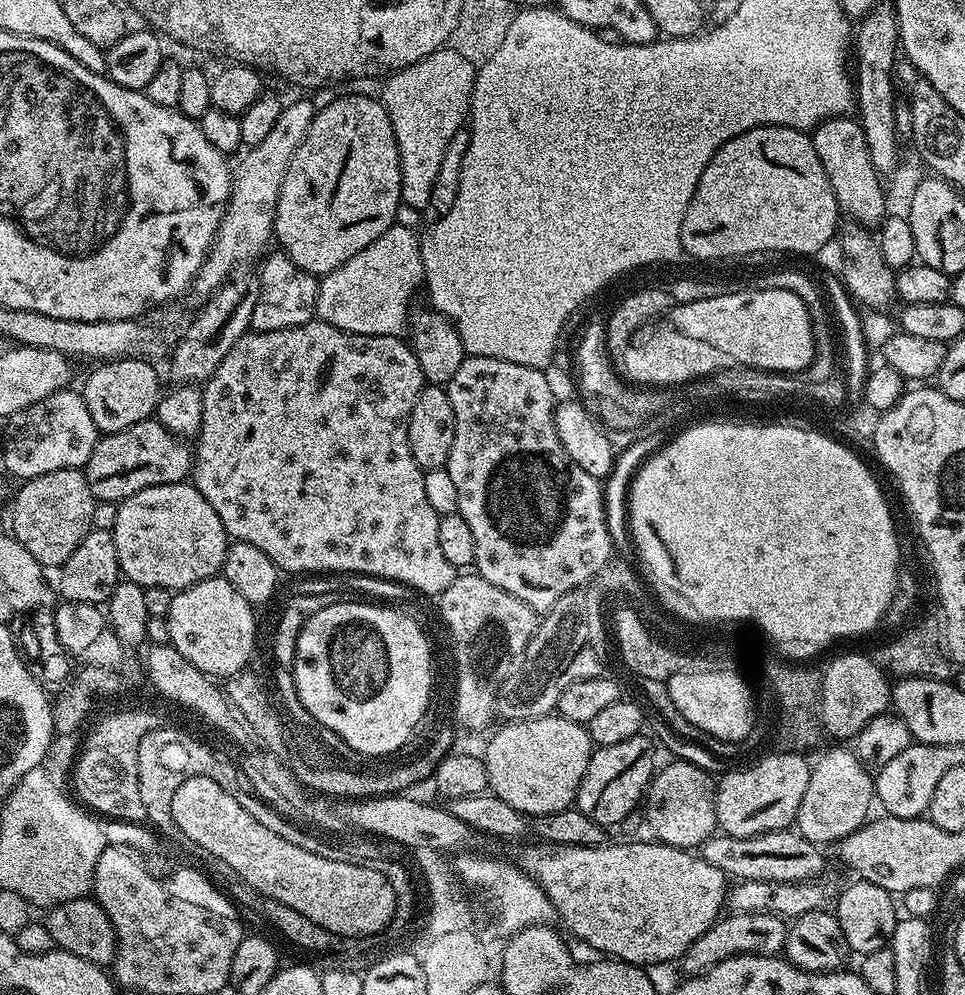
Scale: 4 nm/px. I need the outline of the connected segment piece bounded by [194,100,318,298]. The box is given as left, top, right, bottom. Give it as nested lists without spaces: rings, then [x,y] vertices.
[[[308,100],[285,103],[278,116],[278,122],[266,136],[266,140],[260,145],[249,147],[239,157],[240,165],[235,165],[232,173],[232,189],[220,229],[216,231],[212,248],[208,251],[208,257],[202,262],[194,281],[194,292],[201,298],[211,296],[216,289],[229,283],[231,276],[228,275],[239,264],[246,263],[248,259],[259,261],[265,255],[269,247],[268,240],[270,244],[274,236],[278,194],[282,190],[290,158],[294,158],[298,146],[302,146],[317,111],[317,105],[312,105]]]

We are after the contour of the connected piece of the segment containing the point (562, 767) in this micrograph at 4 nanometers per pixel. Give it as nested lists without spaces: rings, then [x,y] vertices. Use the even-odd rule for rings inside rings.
[[[553,714],[537,720],[514,720],[492,736],[482,759],[493,796],[502,798],[525,817],[545,816],[573,807],[576,791],[586,774],[594,745],[583,724]]]

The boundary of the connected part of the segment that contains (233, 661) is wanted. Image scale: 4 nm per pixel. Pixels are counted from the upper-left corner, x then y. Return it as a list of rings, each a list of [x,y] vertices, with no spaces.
[[[217,574],[212,576],[209,580],[203,580],[198,582],[194,586],[189,588],[179,589],[173,595],[172,601],[170,602],[170,610],[166,617],[168,622],[168,629],[170,630],[170,643],[173,648],[178,650],[178,654],[182,654],[182,658],[186,658],[186,662],[190,662],[198,670],[202,670],[213,678],[229,678],[240,674],[249,667],[248,659],[252,656],[252,651],[256,648],[256,616],[254,613],[253,605],[246,602],[246,598],[242,598],[242,594],[238,594],[238,590],[234,590],[234,586],[230,586],[230,582],[225,580],[223,575]]]

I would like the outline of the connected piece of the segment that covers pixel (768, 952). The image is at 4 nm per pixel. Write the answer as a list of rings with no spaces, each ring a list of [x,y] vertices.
[[[732,912],[721,915],[716,923],[706,930],[688,947],[682,957],[685,973],[699,976],[718,962],[729,960],[732,956],[774,956],[785,951],[789,925],[785,917],[775,916],[772,912]]]

